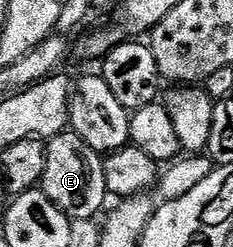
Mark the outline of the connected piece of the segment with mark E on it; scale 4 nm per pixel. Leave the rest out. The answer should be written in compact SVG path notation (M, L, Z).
M68 130L52 136L47 140L41 190L73 222L91 220L99 211L104 211L103 203L109 200L103 162L104 157L97 150L93 150L93 146L85 143L76 132Z

